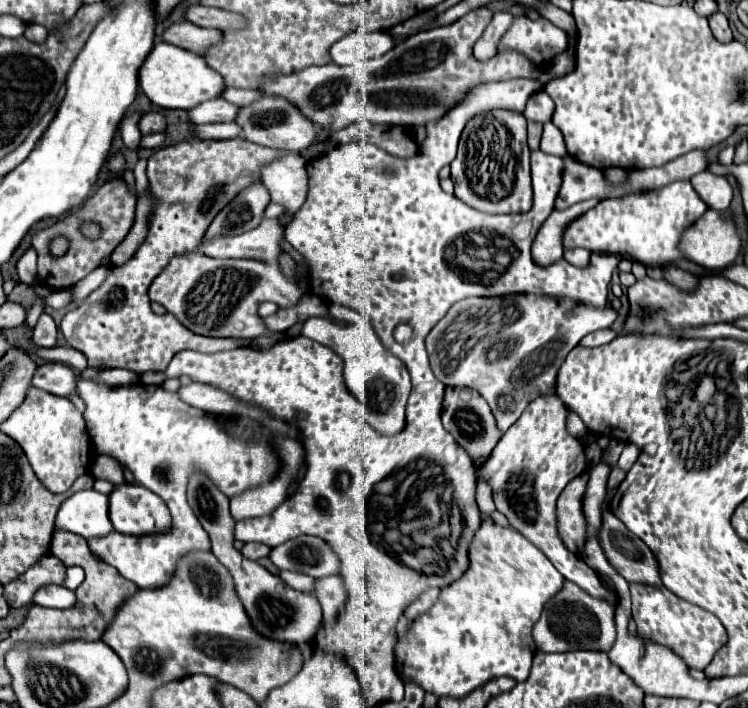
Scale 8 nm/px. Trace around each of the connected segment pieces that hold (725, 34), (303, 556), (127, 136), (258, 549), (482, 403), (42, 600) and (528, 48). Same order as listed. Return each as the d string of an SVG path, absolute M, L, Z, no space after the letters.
M714 12L714 14L708 18L708 22L710 22L710 28L712 28L712 32L716 34L718 40L722 40L722 42L732 40L732 30L730 30L730 26L728 26L728 18L726 18L722 12Z
M300 536L296 544L282 544L282 550L272 550L270 560L276 568L294 568L314 578L324 578L340 572L340 558L318 536Z
M134 114L134 116L126 116L126 118L120 122L120 134L122 134L124 146L126 146L128 150L132 150L132 152L138 150L140 138L142 138L142 134L140 134L140 130L138 130L138 120L140 120L140 116Z
M250 542L250 544L244 544L244 548L242 548L240 552L242 552L246 558L250 558L250 560L258 560L258 558L262 558L262 556L268 556L270 548L266 548L266 546L262 546L262 544Z
M446 388L446 398L444 398L444 410L442 410L442 424L444 428L454 436L454 440L472 456L488 456L498 440L502 438L500 428L496 426L496 418L488 406L488 402L472 388Z
M44 586L36 592L34 602L40 606L48 606L48 608L70 608L76 602L76 594L64 586Z
M522 16L500 40L498 50L502 48L514 48L526 54L534 64L548 66L550 60L566 48L566 32L550 24L546 18L532 22Z

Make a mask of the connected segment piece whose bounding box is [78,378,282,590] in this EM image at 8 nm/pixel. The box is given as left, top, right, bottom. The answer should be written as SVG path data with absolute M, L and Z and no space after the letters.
M80 378L78 396L86 404L86 430L96 450L116 458L132 472L136 482L164 498L170 508L172 530L168 534L124 536L110 532L104 538L88 540L94 554L144 590L156 590L168 584L176 572L178 558L184 554L210 550L210 538L186 502L186 486L192 474L202 470L228 498L234 498L274 480L280 472L282 458L272 436L236 436L226 428L224 418L184 404L178 392L168 392L164 386L108 386L94 378Z

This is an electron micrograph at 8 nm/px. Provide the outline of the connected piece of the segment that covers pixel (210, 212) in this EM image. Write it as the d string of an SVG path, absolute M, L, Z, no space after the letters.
M192 138L158 148L148 158L148 180L152 182L152 194L158 198L148 238L124 266L114 266L110 270L104 284L84 298L84 304L62 318L60 328L68 346L84 352L88 366L126 368L136 374L144 370L166 370L172 356L180 350L220 352L240 346L240 338L208 338L192 334L192 330L176 322L168 312L156 316L150 308L148 289L172 258L182 256L184 252L194 252L214 216L244 188L260 182L262 168L284 154L290 152L260 146L244 138L214 142Z

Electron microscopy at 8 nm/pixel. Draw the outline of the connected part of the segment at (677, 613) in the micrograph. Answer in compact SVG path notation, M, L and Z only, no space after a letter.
M630 584L630 592L632 592L632 618L638 626L638 632L654 642L660 642L676 650L676 654L680 654L690 668L704 670L710 664L714 652L726 642L726 630L716 616L686 600L680 600L664 586L658 588L648 584Z

